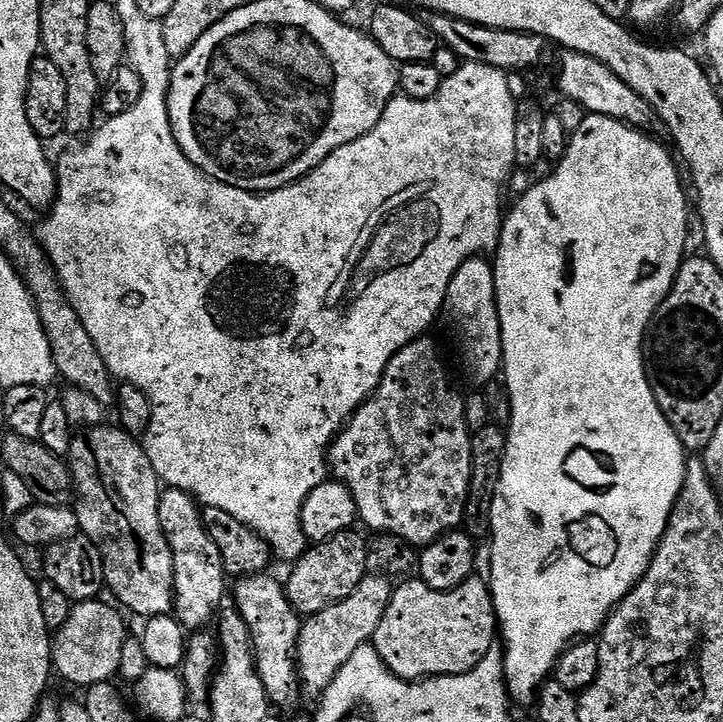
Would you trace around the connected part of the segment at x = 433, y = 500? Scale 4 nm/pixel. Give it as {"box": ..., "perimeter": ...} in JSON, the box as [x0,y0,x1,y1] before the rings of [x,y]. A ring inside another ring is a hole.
{"box":[328,338,472,546],"perimeter":[[[429,338],[411,340],[390,362],[384,371],[384,377],[380,379],[380,385],[372,391],[368,401],[360,407],[357,412],[353,412],[348,423],[340,429],[339,436],[332,441],[328,449],[328,466],[331,475],[339,483],[344,484],[350,490],[350,494],[356,503],[356,515],[359,523],[365,524],[373,533],[388,533],[404,538],[406,542],[413,546],[423,546],[434,542],[445,532],[459,529],[464,523],[464,507],[466,498],[470,490],[470,446],[472,445],[472,432],[469,429],[464,417],[464,400],[462,396],[452,389],[452,384],[448,381],[448,372],[444,369],[444,364],[440,361],[440,352],[436,349],[436,344]]]}

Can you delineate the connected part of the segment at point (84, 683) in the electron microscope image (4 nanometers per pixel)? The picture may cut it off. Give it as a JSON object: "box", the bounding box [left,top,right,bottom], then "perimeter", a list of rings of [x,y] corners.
{"box":[50,599,128,688],"perimeter":[[[93,599],[75,603],[70,618],[57,629],[50,650],[57,675],[81,688],[109,681],[119,671],[122,646],[128,638],[121,616],[102,601]]]}

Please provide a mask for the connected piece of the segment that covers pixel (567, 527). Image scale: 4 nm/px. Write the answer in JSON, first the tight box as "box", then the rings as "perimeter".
{"box":[490,115,690,705],"perimeter":[[[585,115],[578,130],[571,133],[564,156],[553,167],[556,169],[545,180],[543,177],[527,194],[519,197],[509,212],[507,209],[502,220],[500,243],[494,249],[494,267],[496,305],[504,347],[502,376],[508,379],[506,396],[512,405],[512,422],[506,428],[506,458],[502,462],[502,478],[498,482],[492,507],[490,589],[491,607],[504,631],[502,647],[506,692],[515,703],[517,700],[520,704],[531,705],[539,693],[540,685],[553,675],[556,661],[568,645],[581,638],[595,637],[607,622],[608,615],[646,574],[660,539],[664,537],[668,519],[676,508],[676,499],[680,497],[688,473],[685,446],[662,414],[652,393],[648,372],[644,369],[644,337],[648,334],[648,323],[652,321],[656,307],[671,293],[676,271],[686,256],[684,247],[688,244],[690,200],[684,197],[686,184],[680,181],[681,169],[673,153],[669,152],[660,148],[658,141],[651,140],[648,134],[630,124],[609,116]]]}

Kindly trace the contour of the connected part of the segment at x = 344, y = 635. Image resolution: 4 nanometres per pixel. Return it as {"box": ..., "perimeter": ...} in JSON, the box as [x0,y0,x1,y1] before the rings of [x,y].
{"box":[296,574,394,698],"perimeter":[[[369,574],[358,582],[354,594],[342,598],[334,606],[326,606],[316,616],[309,616],[301,623],[300,637],[296,643],[296,671],[305,693],[312,698],[334,682],[338,670],[346,666],[350,654],[358,650],[358,646],[369,643],[372,635],[378,630],[378,622],[382,622],[382,614],[386,614],[386,606],[390,606],[390,598],[394,584],[386,575]]]}

